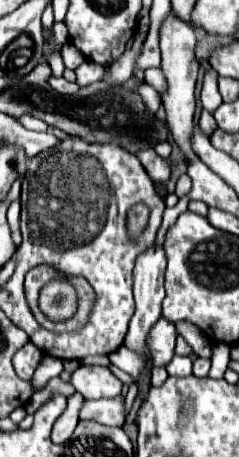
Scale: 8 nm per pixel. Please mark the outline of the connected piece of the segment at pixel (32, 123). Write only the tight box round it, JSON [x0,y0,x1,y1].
[17,114,49,132]

